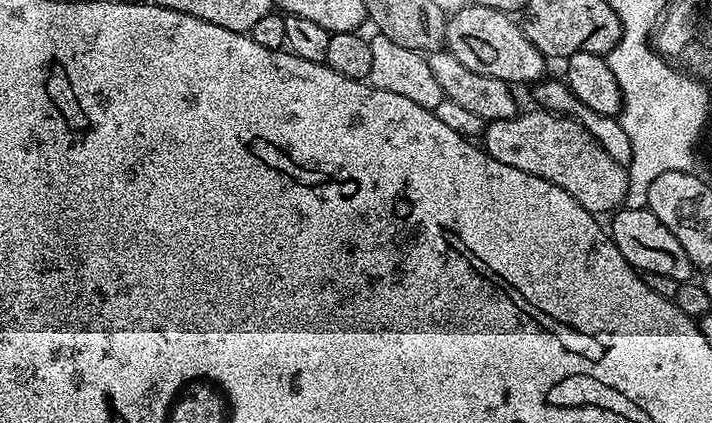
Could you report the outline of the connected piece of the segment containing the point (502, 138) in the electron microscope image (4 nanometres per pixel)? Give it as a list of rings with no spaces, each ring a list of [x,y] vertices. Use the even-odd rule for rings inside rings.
[[[543,110],[521,111],[508,120],[494,120],[485,127],[482,133],[482,147],[498,162],[506,162],[506,166],[514,166],[526,174],[534,174],[534,178],[546,178],[546,182],[554,182],[554,186],[562,186],[578,206],[582,206],[593,214],[611,214],[623,205],[628,193],[628,169],[618,163],[591,134],[571,116],[546,112]]]

